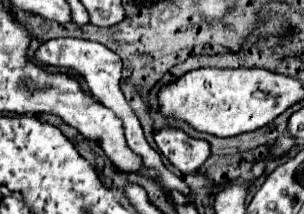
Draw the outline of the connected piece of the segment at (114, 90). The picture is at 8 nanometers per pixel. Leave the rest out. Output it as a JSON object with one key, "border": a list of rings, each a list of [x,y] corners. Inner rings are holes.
{"border":[[[54,38],[54,40],[48,40],[44,44],[40,44],[34,52],[34,62],[40,64],[40,66],[52,66],[52,68],[60,68],[60,70],[72,70],[76,72],[78,76],[84,78],[90,94],[100,100],[100,104],[104,104],[106,108],[110,108],[120,120],[122,120],[122,128],[124,128],[124,138],[128,142],[128,146],[132,148],[132,152],[136,152],[138,156],[142,156],[142,164],[144,168],[148,170],[154,170],[156,172],[156,182],[158,186],[170,194],[174,190],[178,192],[184,192],[184,196],[190,194],[190,188],[184,184],[182,178],[174,176],[172,172],[168,172],[168,168],[162,164],[162,156],[150,148],[150,144],[146,142],[144,138],[144,132],[142,132],[142,126],[136,118],[136,114],[132,112],[132,108],[126,104],[124,100],[124,94],[120,90],[120,72],[122,72],[122,62],[120,58],[108,50],[104,44],[100,42],[90,42],[90,40],[80,40],[80,38]]]}

